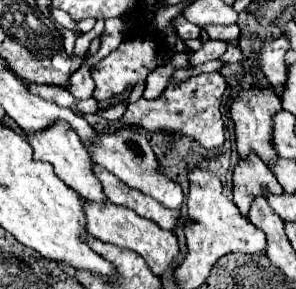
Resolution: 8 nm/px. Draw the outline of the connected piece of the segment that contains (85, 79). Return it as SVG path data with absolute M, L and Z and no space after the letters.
M82 65L76 73L70 75L68 87L66 87L76 99L88 99L92 97L94 91L94 81L90 77L90 69Z

